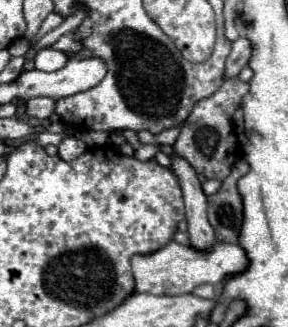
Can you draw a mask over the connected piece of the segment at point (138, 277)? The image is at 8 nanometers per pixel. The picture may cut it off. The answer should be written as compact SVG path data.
M171 241L161 251L153 255L135 255L131 259L133 275L135 275L135 291L151 293L151 295L185 295L191 293L197 285L211 283L221 285L225 279L243 273L249 265L247 253L237 243L213 243L209 251L199 251L191 245L181 245Z

